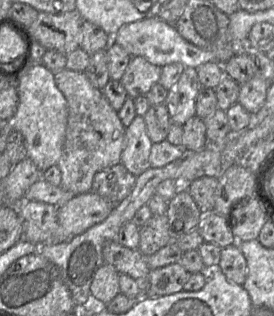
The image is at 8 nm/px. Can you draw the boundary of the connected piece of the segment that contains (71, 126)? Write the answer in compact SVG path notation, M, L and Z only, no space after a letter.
M67 68L55 73L55 82L68 103L68 122L62 155L58 161L61 171L61 187L80 195L92 191L97 172L121 163L125 147L126 127L118 111L112 108L103 91L94 87L85 72Z

